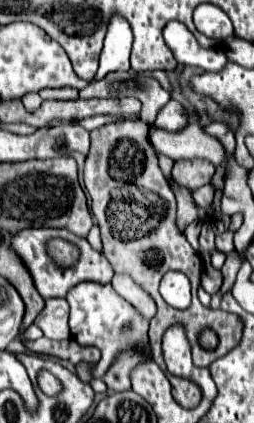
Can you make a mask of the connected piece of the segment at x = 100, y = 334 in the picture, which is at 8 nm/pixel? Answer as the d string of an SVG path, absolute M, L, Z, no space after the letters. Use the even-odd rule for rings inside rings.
M78 283L74 285L68 295L66 295L68 303L70 303L70 331L72 337L80 343L80 345L94 345L100 349L102 359L96 363L94 367L94 377L102 379L106 375L106 369L110 369L112 361L118 359L118 353L122 353L122 349L128 349L126 345L132 343L132 337L142 337L144 331L148 331L148 319L134 307L130 305L126 299L122 299L114 287L110 283ZM130 323L132 331L124 331L124 325Z

